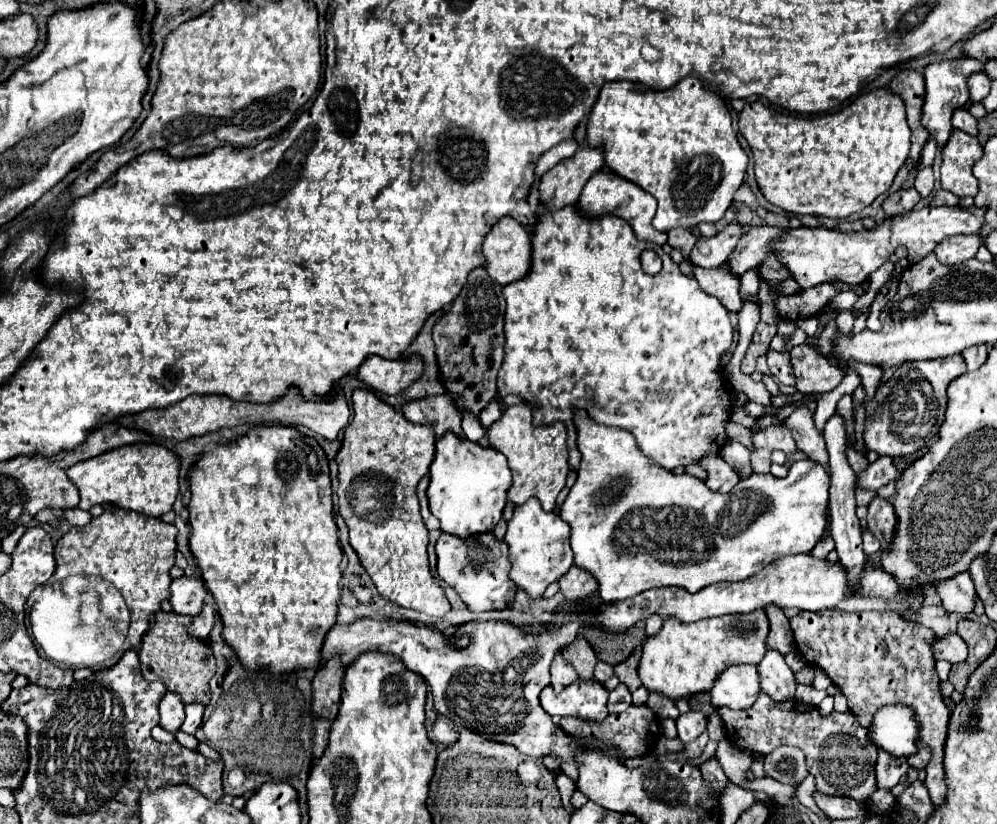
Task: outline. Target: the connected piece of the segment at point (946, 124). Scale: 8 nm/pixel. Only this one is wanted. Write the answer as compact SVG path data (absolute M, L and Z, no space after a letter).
M967 56L959 58L957 64L961 66L959 74L953 74L953 62L951 60L941 60L941 62L933 62L925 68L925 102L923 102L923 126L937 138L937 144L943 146L949 140L949 134L953 130L951 126L951 114L955 108L963 108L969 102L969 92L967 92L967 78L981 70L979 60L967 60Z

